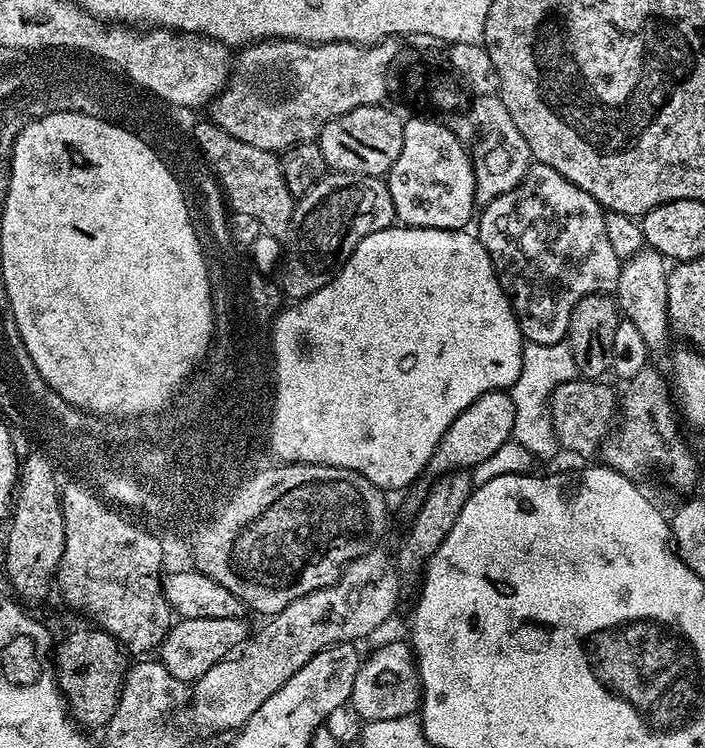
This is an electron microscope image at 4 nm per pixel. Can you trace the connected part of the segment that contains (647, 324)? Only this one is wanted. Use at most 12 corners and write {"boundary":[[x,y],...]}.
{"boundary":[[653,250],[620,265],[614,299],[656,350],[670,337],[670,264]]}

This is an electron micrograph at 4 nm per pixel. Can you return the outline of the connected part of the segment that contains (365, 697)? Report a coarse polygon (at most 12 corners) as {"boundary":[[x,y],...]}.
{"boundary":[[406,641],[376,649],[353,673],[350,708],[370,723],[423,701]]}

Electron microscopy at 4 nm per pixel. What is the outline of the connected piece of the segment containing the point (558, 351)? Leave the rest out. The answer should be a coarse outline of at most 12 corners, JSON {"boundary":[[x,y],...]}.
{"boundary":[[566,342],[525,343],[510,389],[512,440],[537,461],[558,452],[552,391],[577,379]]}

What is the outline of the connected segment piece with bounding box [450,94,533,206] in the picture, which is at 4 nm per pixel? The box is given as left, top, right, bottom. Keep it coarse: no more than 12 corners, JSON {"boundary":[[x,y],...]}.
{"boundary":[[499,95],[450,127],[472,160],[476,202],[514,190],[533,159]]}

